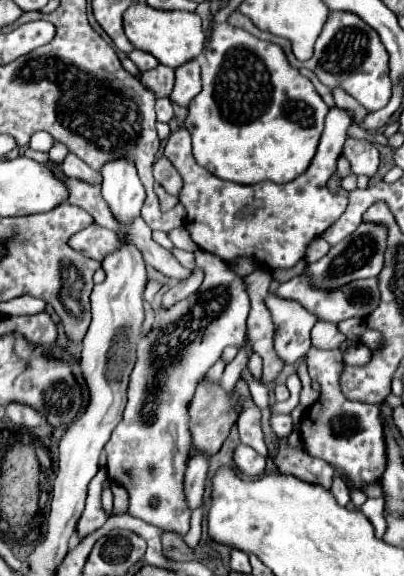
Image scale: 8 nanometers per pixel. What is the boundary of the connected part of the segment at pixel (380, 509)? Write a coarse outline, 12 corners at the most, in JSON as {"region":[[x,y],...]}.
{"region":[[368,499],[362,513],[376,529],[376,537],[382,539],[386,531],[384,501]]}

